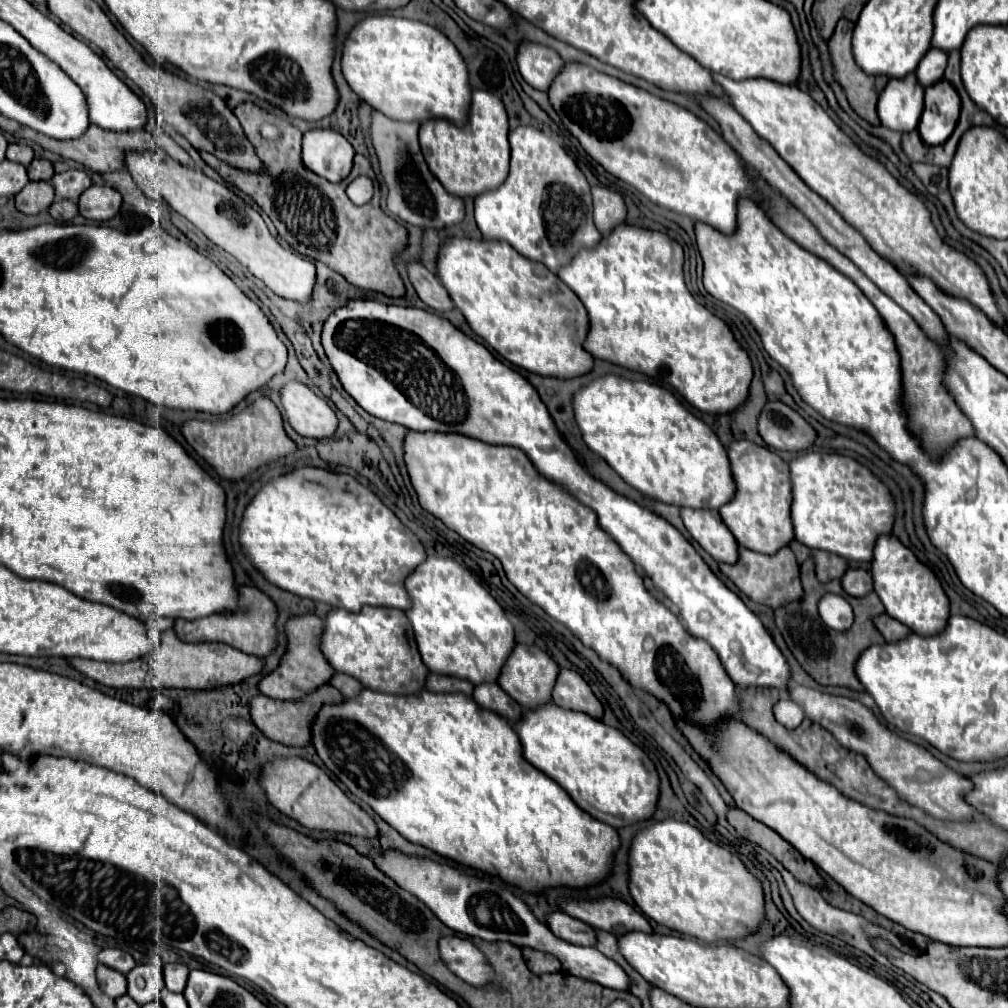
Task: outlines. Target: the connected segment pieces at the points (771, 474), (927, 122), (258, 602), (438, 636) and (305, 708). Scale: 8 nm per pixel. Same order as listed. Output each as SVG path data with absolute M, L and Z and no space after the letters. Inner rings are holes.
M745 440L733 442L727 452L737 484L737 494L729 504L719 510L719 514L739 546L761 554L775 554L781 546L789 546L789 542L795 538L791 526L793 492L789 464L781 460L775 452Z
M945 78L935 82L935 86L925 88L925 110L919 122L919 132L923 134L925 142L939 144L945 142L961 112L961 98L951 82Z
M243 586L239 588L239 602L241 606L247 608L247 612L235 612L235 614L213 614L207 618L199 618L193 622L187 620L177 620L175 632L179 638L187 642L223 642L229 644L245 654L255 654L255 656L267 656L277 648L277 608L273 600L261 592L259 588Z
M429 556L417 570L405 580L405 588L413 598L413 608L407 610L407 618L415 630L415 640L421 652L425 666L431 672L447 674L453 678L465 678L473 684L497 682L503 662L511 656L515 648L515 630L507 620L503 608L495 602L495 598L475 580L475 576L461 564L451 558L435 558Z
M331 684L321 686L319 690L315 690L313 694L305 696L303 700L297 700L297 702L281 702L281 700L273 700L267 696L259 696L259 698L251 700L251 718L253 718L255 726L259 726L259 730L267 738L271 738L279 744L285 744L285 746L307 746L311 742L311 722L317 716L317 712L321 710L321 706L337 704L337 702L343 702L343 694L337 688L333 688Z

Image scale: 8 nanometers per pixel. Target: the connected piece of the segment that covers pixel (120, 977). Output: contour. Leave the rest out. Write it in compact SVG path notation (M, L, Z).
M103 964L97 966L97 980L99 980L101 990L111 998L119 998L119 996L127 994L125 974L121 974L121 972L117 972L117 970L109 968L109 966L103 966Z

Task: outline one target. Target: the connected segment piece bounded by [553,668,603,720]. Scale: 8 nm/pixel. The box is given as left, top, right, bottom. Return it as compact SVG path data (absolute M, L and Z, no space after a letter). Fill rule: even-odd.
M561 668L555 690L553 690L553 702L567 710L585 712L591 718L601 720L603 718L603 704L595 698L589 684L573 670Z

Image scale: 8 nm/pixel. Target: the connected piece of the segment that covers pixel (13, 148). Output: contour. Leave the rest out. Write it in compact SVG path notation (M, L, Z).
M13 142L13 144L9 144L9 148L7 148L7 160L19 162L19 164L23 164L23 166L29 166L31 160L33 160L33 150L31 150L31 146L27 146L27 144L17 144L17 142Z

